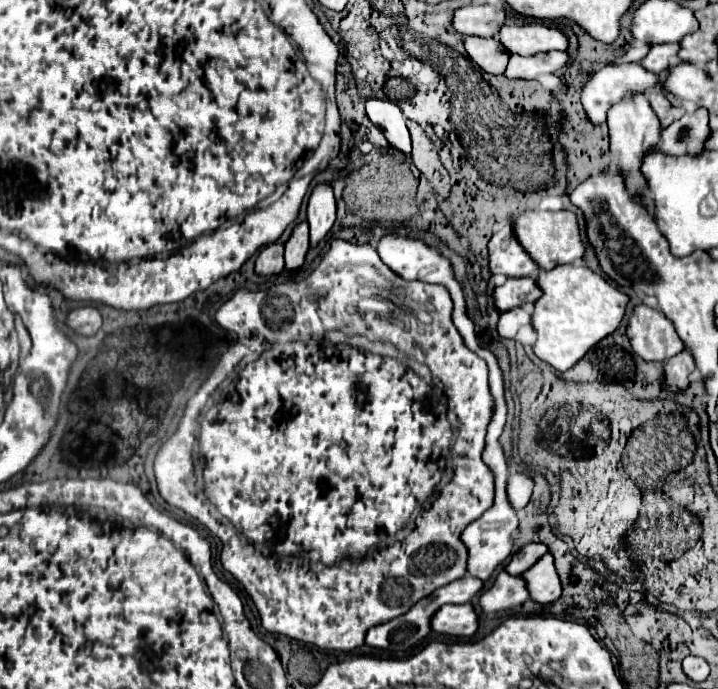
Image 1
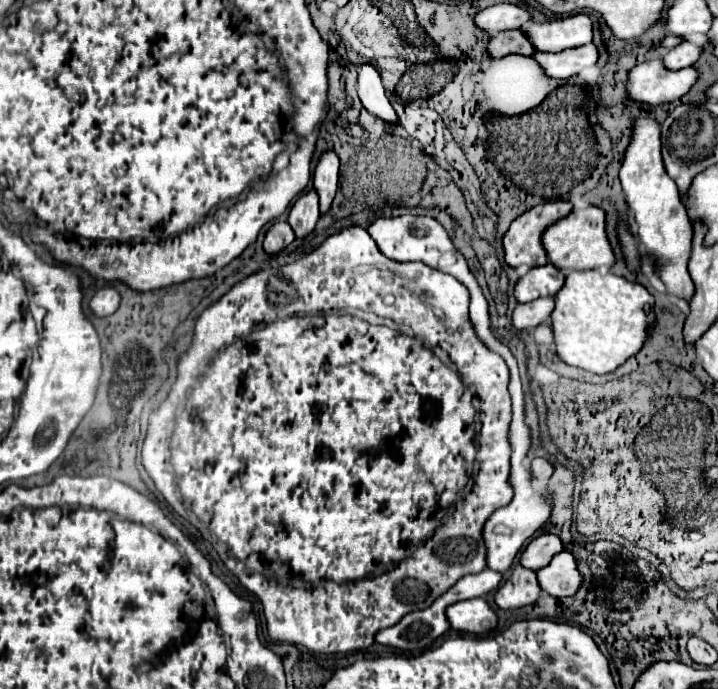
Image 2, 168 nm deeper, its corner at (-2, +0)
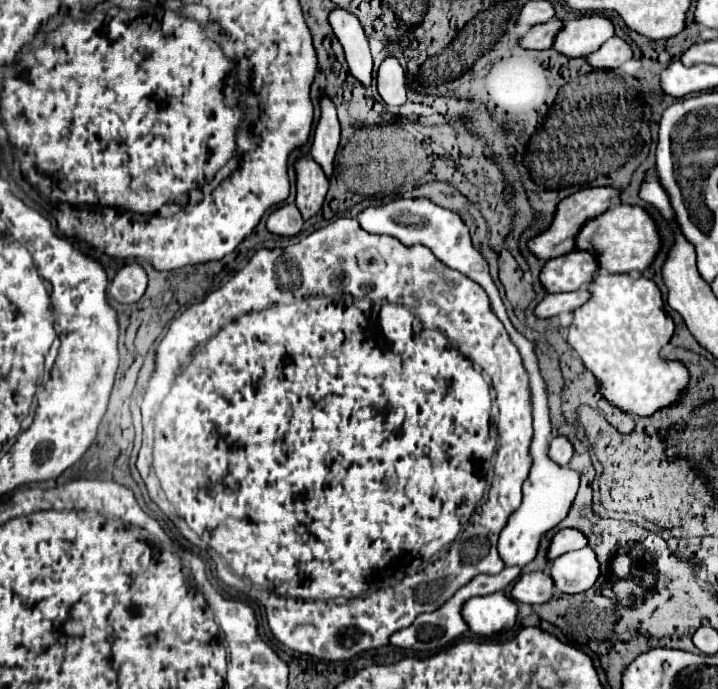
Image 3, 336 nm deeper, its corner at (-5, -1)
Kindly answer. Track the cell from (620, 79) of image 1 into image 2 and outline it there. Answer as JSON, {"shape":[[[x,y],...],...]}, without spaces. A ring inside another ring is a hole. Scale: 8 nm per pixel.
{"shape":[[[650,60],[634,66],[628,72],[626,94],[634,102],[652,106],[662,102],[674,102],[692,88],[696,78],[698,72],[694,68],[670,72],[662,68],[660,60]]]}

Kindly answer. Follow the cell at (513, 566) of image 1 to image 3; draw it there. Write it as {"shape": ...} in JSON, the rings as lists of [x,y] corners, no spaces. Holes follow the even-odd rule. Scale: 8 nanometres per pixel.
{"shape":[[[561,529],[549,547],[549,559],[557,559],[563,553],[587,547],[587,537],[579,529]]]}

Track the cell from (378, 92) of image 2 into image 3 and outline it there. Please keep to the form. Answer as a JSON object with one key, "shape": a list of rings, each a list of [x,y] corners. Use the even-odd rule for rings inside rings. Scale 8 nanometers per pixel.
{"shape":[[[337,7],[329,13],[329,25],[333,27],[333,33],[345,51],[349,71],[363,85],[369,85],[373,61],[371,61],[369,41],[367,41],[367,35],[365,35],[359,19],[353,13],[349,13],[347,9]]]}

